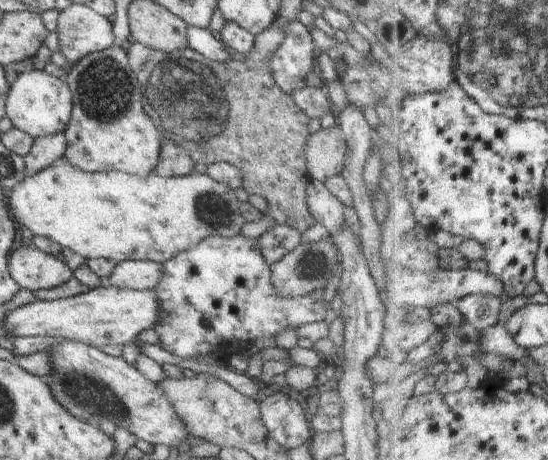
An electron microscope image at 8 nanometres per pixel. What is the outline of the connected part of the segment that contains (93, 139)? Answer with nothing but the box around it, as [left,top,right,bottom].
[63,42,161,176]

